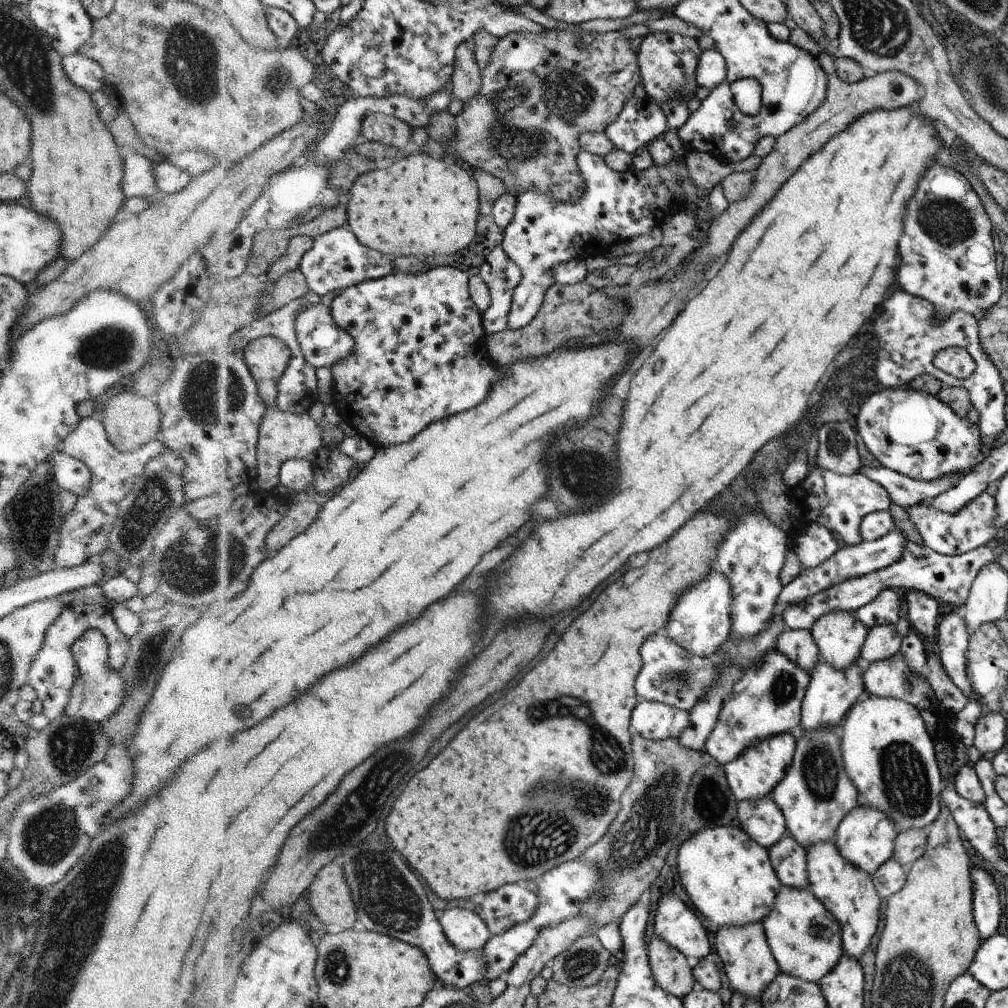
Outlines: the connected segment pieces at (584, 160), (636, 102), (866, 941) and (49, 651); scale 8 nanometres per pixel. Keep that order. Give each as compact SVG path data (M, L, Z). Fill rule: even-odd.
M581 151L577 156L582 178L586 188L580 202L558 202L541 192L523 191L517 197L516 215L513 222L505 228L501 247L522 271L522 280L516 287L512 306L508 316L507 328L516 330L530 324L537 316L546 292L556 283L554 268L558 264L586 256L578 254L605 254L598 252L602 244L618 246L636 234L650 234L662 218L662 212L654 212L654 204L662 200L660 190L664 190L664 180L670 180L670 198L678 190L678 196L684 196L684 210L696 214L698 227L710 223L712 211L709 195L700 196L700 190L688 176L685 160L673 157L668 166L653 164L646 170L638 170L632 165L624 172L614 172L603 157Z
M632 96L621 114L605 128L615 149L633 155L652 138L661 137L667 130L667 117L652 99Z
M834 840L807 849L809 892L829 910L841 926L841 948L844 957L859 959L870 946L880 921L881 898L873 878L849 864L835 848Z
M100 604L65 606L62 614L56 618L56 622L50 625L46 631L42 648L36 654L32 668L28 672L27 683L34 688L37 698L43 704L43 714L50 721L64 715L64 708L70 700L70 694L80 672L76 668L72 647L74 642L86 632L86 630L98 629L106 637L109 646L108 666L116 672L120 672L126 662L126 652L129 652L129 638L120 632L110 609Z

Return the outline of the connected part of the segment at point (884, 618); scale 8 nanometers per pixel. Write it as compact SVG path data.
M888 589L882 590L872 602L858 609L855 616L869 630L886 624L897 624L898 610L898 596L894 589Z

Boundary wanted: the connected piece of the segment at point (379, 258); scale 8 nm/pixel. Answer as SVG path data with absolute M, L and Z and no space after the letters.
M348 226L336 228L315 239L310 252L302 260L301 269L316 294L330 296L332 292L345 291L346 288L356 286L366 280L376 280L394 273L394 259L395 257L388 253L362 244L356 233Z

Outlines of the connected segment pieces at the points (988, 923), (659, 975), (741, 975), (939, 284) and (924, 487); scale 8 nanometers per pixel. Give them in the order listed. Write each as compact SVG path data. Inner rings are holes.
M975 866L973 871L975 896L973 905L973 920L982 941L990 939L998 933L1000 926L1001 906L999 894L989 873Z
M658 936L649 943L650 968L658 985L666 992L683 999L693 991L694 972L688 966L688 960L678 948L666 944L666 940Z
M760 923L746 924L742 926L726 926L716 930L714 948L718 958L722 960L724 972L730 980L731 988L740 992L741 996L760 1001L764 992L770 988L770 984L780 975L780 968L770 953L768 941L766 941L765 928Z
M932 164L926 170L922 184L918 184L918 192L914 194L914 200L910 200L910 208L906 208L906 236L902 236L902 260L896 276L902 290L934 304L936 322L942 322L960 310L980 320L1006 290L1002 288L1002 268L998 268L999 251L993 220L990 220L985 204L968 178L958 172L958 168Z
M862 467L860 473L884 486L889 492L893 504L898 504L898 506L902 506L905 509L919 503L931 501L939 494L950 490L955 484L958 484L958 478L960 478L958 474L950 474L950 476L938 478L938 480L922 482L912 480L912 478L908 478L908 476L886 467Z

